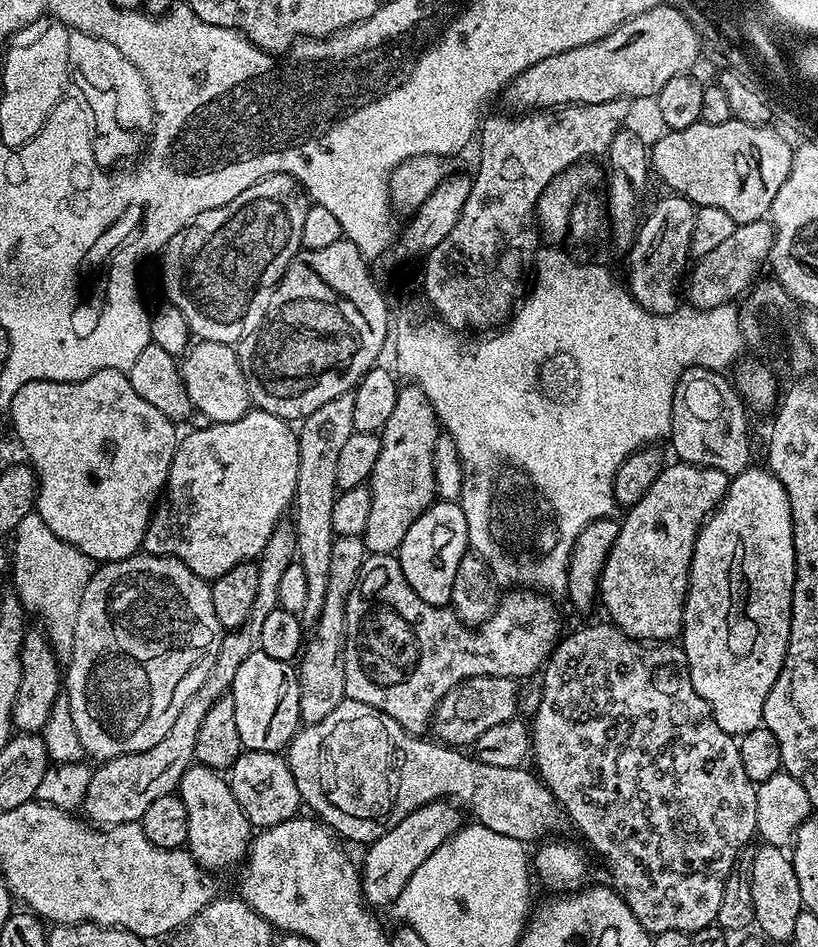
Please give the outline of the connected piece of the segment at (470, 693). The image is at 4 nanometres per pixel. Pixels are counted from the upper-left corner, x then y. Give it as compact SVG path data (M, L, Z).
M475 676L463 680L444 695L436 707L431 731L441 743L449 747L469 747L483 731L515 719L520 710L521 697L519 683L508 676Z

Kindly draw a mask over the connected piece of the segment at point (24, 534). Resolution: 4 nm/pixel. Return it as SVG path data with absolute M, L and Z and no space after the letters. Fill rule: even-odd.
M34 510L22 518L12 536L14 550L12 549L12 575L14 574L14 588L20 603L24 605L25 611L36 612L44 618L44 630L48 640L52 644L57 657L67 658L71 656L74 640L74 625L78 620L79 603L82 602L83 591L89 585L96 566L88 555L82 554L76 547L69 543L62 542L60 538L44 522L40 515Z

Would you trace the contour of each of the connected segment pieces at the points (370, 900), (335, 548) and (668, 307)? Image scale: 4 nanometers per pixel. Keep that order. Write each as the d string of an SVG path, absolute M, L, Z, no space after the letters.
M447 799L435 800L434 802L414 810L414 814L406 814L398 826L394 826L382 838L372 841L367 845L364 856L364 868L359 869L360 888L364 892L364 899L373 909L379 910L387 906L395 905L396 899L402 894L406 882L442 846L446 841L452 839L452 835L460 831L461 809L455 803Z
M336 536L330 550L330 583L326 586L326 602L322 614L314 622L303 654L298 660L300 678L300 718L305 725L317 724L345 700L344 635L346 634L346 602L350 590L360 577L360 571L370 553L359 536Z
M664 194L660 201L651 208L643 217L640 225L640 231L637 233L635 243L627 251L628 256L628 280L626 287L632 299L640 303L640 307L647 312L653 312L656 316L672 316L678 307L676 301L676 287L681 287L682 277L690 264L690 249L692 246L692 231L696 221L697 205L687 200L685 196L679 194Z

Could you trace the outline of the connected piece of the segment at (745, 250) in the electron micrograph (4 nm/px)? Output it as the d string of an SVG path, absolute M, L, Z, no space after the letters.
M767 219L738 224L730 238L726 238L715 250L710 250L710 254L699 257L691 265L690 275L686 280L687 303L693 308L713 308L725 302L735 301L736 295L739 297L747 293L761 275L760 267L769 263L773 239L774 229Z

